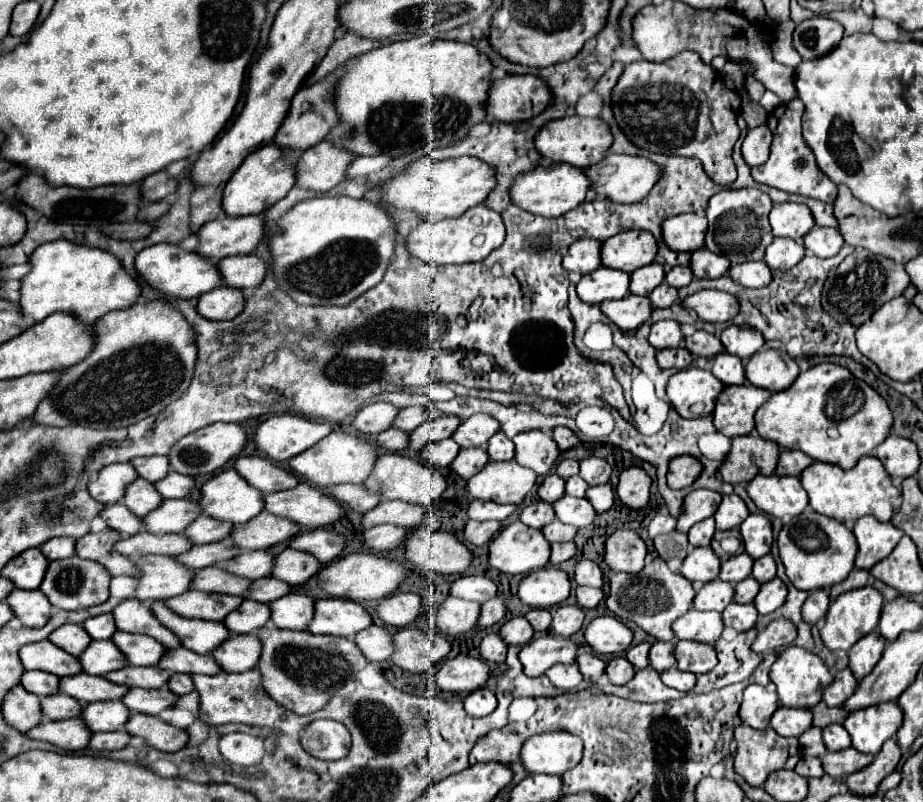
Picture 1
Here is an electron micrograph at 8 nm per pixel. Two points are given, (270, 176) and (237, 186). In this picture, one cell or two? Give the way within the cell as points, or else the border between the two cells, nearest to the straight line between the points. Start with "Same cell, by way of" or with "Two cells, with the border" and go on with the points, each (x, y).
Same cell, by way of (257, 193)

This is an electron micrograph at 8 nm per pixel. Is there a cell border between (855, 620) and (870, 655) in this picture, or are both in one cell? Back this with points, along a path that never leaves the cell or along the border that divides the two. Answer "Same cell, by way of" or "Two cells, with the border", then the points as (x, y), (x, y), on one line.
Two cells, with the border (847, 653), (856, 644), (856, 641), (858, 641), (858, 639), (863, 639), (866, 635), (868, 635), (868, 633), (872, 633), (872, 631), (877, 630)

